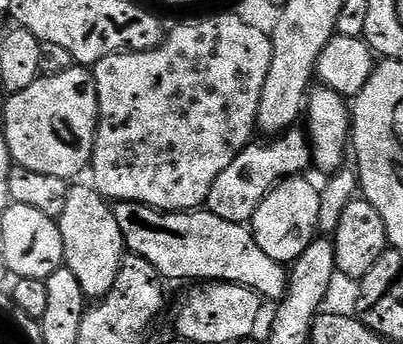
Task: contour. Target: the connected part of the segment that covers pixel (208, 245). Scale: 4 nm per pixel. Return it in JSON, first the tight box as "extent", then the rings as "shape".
{"extent":[112,203,289,301],"shape":[[[116,203],[112,212],[118,217],[118,229],[122,229],[125,248],[150,261],[165,280],[237,283],[256,291],[264,301],[279,301],[288,290],[289,272],[285,264],[276,263],[274,257],[266,257],[245,224],[222,221],[222,217],[206,209],[156,211],[141,203]]]}

